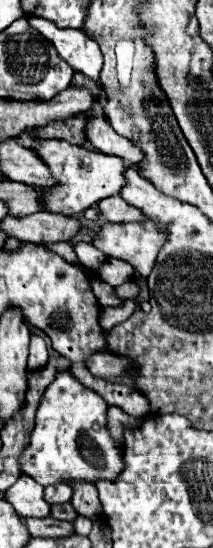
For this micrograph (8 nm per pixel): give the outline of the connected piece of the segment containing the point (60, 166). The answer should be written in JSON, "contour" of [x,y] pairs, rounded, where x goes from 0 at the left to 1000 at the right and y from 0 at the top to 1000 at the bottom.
{"contour":[[[164,252],[164,263],[146,274],[202,292],[202,299],[239,310],[239,321],[268,328],[258,339],[192,347],[183,369],[202,383],[352,394],[446,376],[455,365],[559,354],[559,343],[577,339],[587,299],[559,285],[512,285],[455,274],[418,274],[399,266],[352,266],[305,255],[202,255],[202,252]]]}

